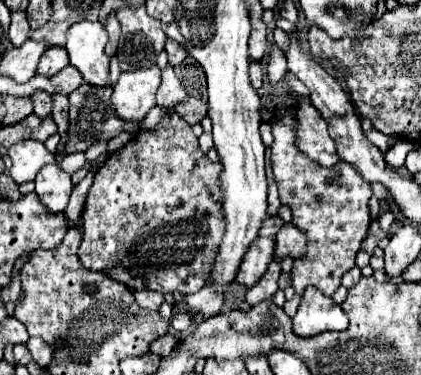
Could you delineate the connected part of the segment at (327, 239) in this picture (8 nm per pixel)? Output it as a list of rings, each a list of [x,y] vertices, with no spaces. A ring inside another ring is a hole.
[[[272,125],[272,171],[278,185],[282,205],[292,209],[292,223],[306,233],[306,253],[294,259],[290,281],[294,287],[294,299],[284,303],[288,317],[294,317],[302,293],[308,285],[318,288],[326,297],[340,287],[342,275],[354,267],[356,253],[370,227],[368,199],[372,197],[370,185],[354,171],[354,165],[342,161],[338,167],[322,167],[310,157],[300,153],[294,145],[294,131],[286,125]]]

